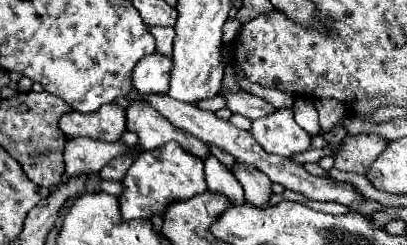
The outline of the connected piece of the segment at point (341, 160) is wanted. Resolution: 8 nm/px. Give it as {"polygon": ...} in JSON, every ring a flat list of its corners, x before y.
{"polygon":[[347,134,335,150,335,168,343,172,367,174,371,162,389,146,389,138,379,134]]}

